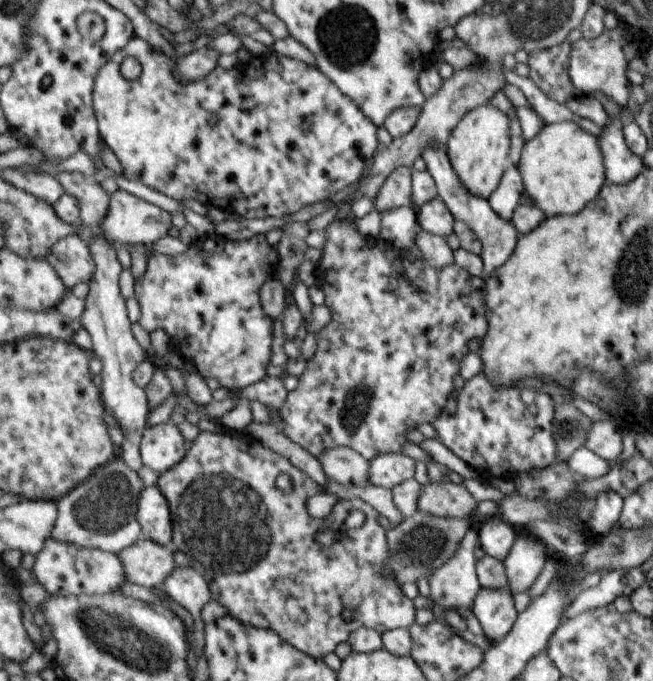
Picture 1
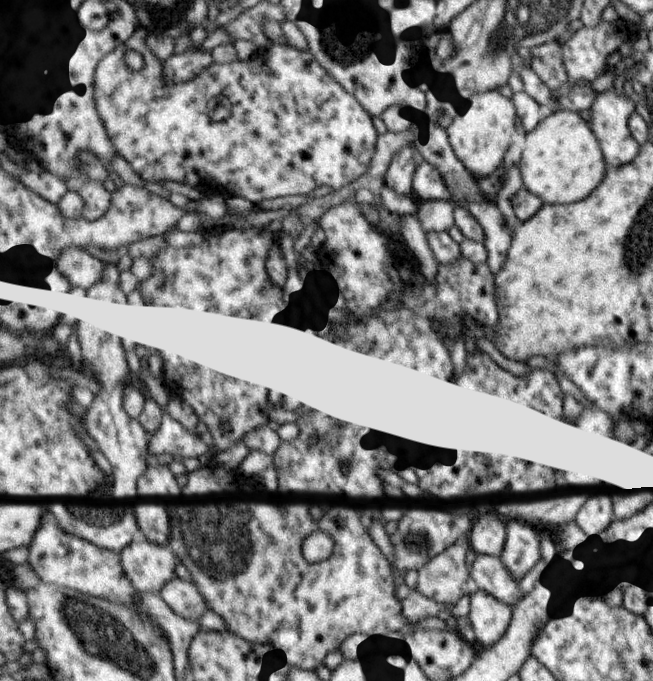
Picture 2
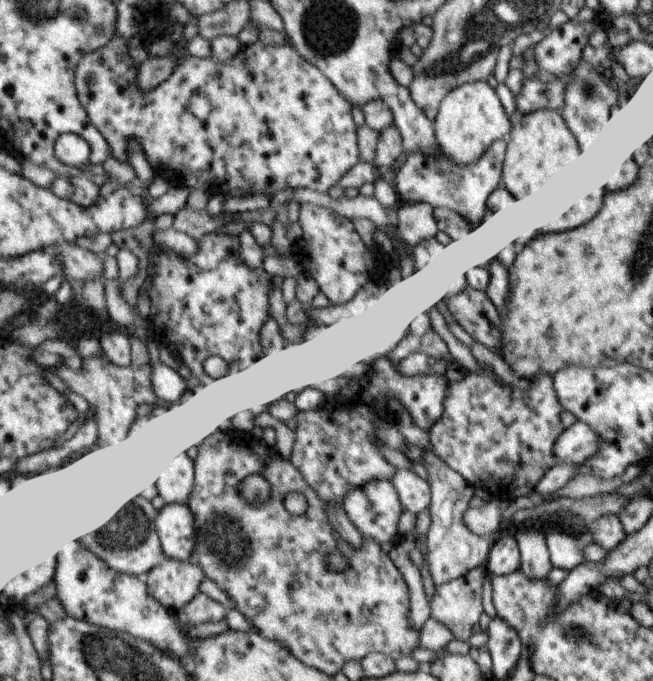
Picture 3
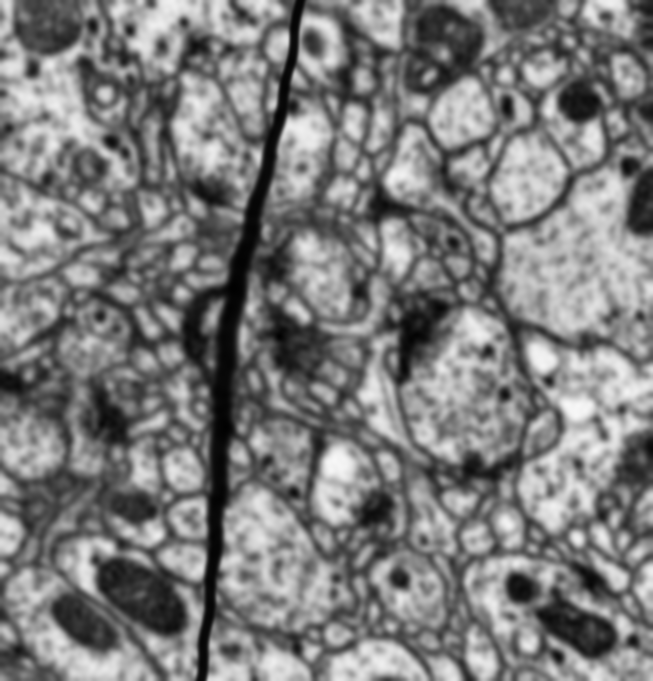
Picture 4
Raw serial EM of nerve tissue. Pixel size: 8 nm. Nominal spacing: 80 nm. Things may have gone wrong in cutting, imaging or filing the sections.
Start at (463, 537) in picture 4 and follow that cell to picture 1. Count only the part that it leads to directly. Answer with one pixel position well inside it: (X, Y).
(497, 539)

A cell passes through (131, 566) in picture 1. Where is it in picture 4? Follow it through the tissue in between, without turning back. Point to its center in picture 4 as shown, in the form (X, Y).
(192, 562)

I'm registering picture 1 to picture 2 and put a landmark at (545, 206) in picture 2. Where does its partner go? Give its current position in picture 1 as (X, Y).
(540, 219)

